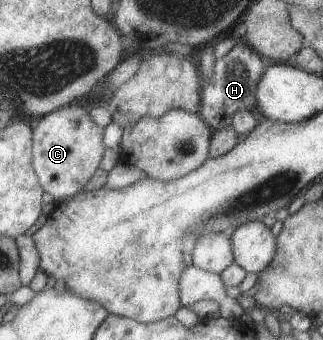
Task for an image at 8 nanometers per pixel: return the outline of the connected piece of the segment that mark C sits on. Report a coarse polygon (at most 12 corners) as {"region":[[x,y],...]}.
{"region":[[77,102],[39,119],[31,166],[53,201],[84,190],[106,149]]}

